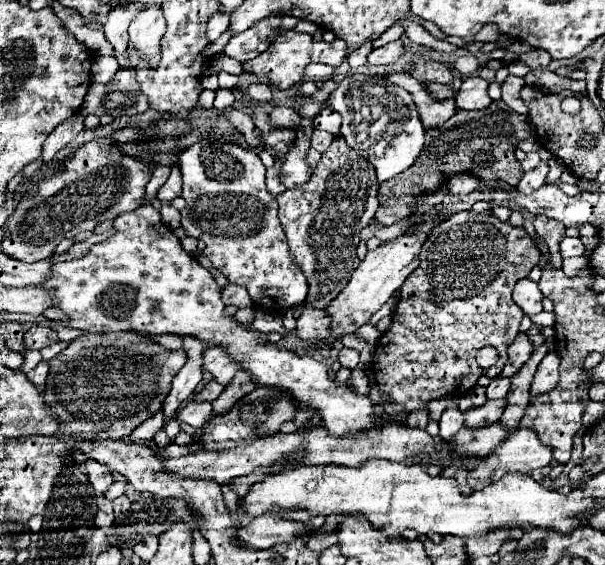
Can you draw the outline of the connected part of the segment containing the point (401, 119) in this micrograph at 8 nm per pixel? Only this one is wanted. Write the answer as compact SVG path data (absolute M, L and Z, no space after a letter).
M353 73L339 83L329 97L329 103L331 109L343 117L341 135L359 157L373 163L379 183L385 183L397 173L409 169L419 157L425 143L425 129L411 95L399 85L393 85L383 77Z

